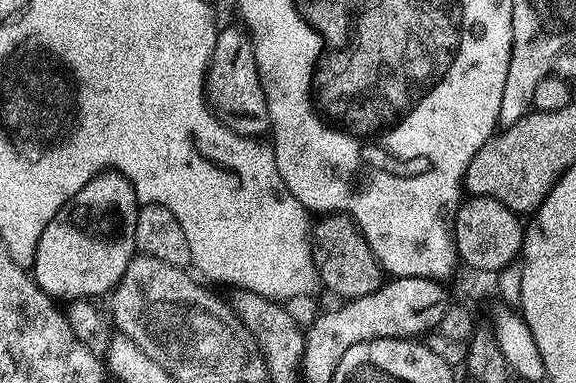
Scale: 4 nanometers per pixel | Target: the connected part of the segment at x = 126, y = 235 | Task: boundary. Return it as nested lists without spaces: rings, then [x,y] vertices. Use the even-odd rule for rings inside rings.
[[[114,171],[96,173],[71,201],[63,204],[53,219],[49,219],[45,231],[41,231],[33,266],[35,282],[52,299],[99,299],[102,293],[103,296],[110,294],[121,275],[125,275],[125,267],[131,265],[131,258],[136,256],[135,232],[140,204],[128,177]]]

